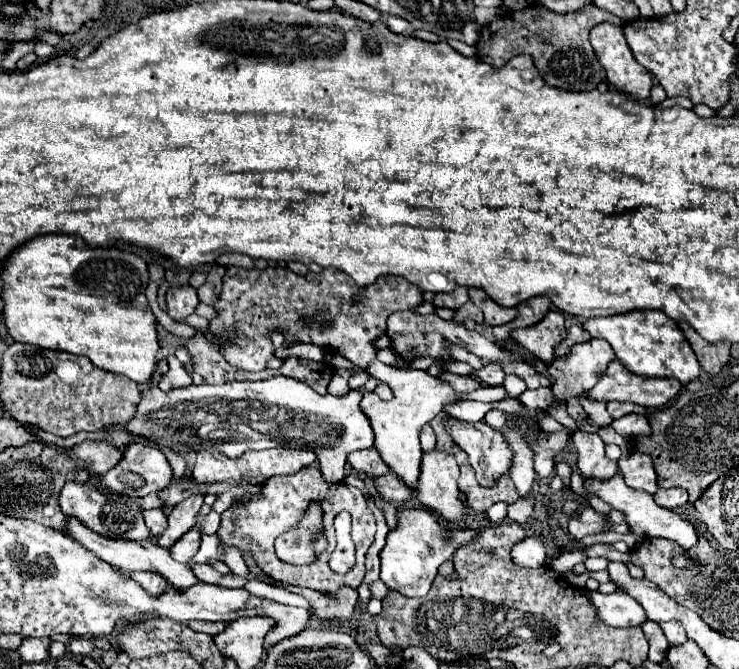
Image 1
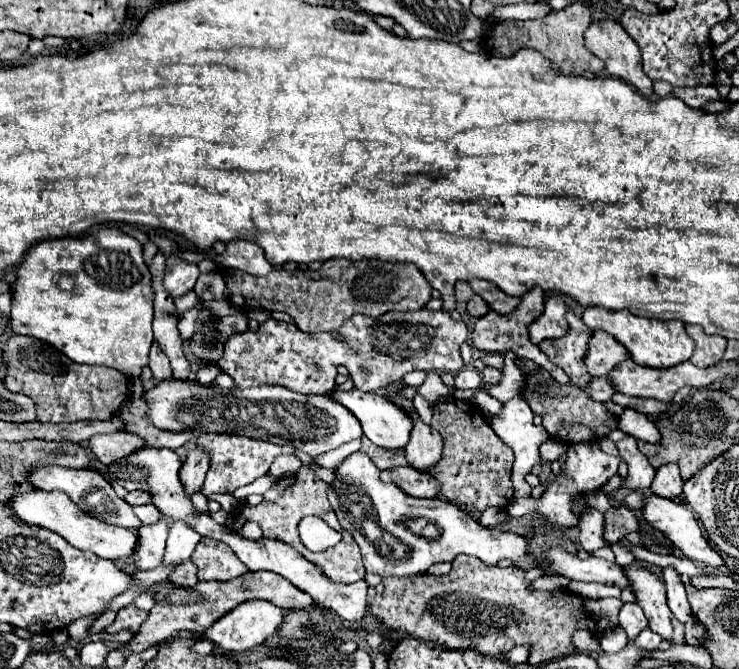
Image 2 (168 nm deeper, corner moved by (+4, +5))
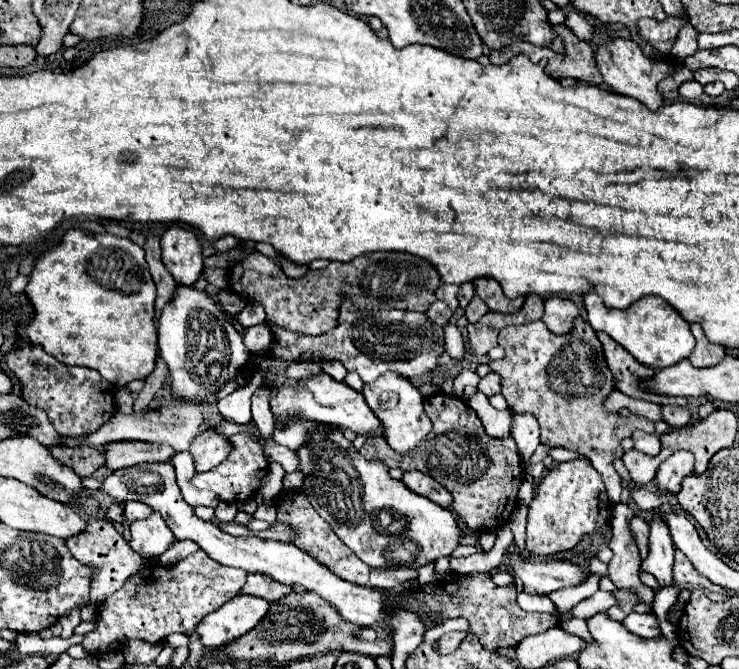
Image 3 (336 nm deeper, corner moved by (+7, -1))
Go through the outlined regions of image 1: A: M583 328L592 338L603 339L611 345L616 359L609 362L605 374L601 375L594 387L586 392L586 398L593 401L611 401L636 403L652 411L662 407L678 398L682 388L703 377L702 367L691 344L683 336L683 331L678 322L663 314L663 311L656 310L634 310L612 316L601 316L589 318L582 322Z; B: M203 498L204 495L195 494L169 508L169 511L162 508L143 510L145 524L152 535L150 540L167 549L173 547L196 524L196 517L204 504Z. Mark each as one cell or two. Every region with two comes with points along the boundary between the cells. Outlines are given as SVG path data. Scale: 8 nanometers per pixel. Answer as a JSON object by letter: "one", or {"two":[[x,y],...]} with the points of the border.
{"A":{"two":[[616,357],[629,372],[646,377],[674,377],[684,386]]},"B":{"two":[[167,511],[166,526],[161,533],[151,536]]}}

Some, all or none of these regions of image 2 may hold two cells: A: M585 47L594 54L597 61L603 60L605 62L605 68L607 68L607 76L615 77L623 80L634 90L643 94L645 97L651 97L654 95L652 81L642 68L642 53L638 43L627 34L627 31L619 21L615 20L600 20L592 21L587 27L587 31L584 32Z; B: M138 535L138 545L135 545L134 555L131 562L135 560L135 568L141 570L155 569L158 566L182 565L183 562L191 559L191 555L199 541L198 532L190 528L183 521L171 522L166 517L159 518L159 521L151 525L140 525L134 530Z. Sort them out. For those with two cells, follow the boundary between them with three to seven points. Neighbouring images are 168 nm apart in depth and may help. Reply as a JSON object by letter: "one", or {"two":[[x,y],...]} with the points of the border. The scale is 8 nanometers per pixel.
{"A":"one","B":{"two":[[171,522],[167,531],[162,564]]}}

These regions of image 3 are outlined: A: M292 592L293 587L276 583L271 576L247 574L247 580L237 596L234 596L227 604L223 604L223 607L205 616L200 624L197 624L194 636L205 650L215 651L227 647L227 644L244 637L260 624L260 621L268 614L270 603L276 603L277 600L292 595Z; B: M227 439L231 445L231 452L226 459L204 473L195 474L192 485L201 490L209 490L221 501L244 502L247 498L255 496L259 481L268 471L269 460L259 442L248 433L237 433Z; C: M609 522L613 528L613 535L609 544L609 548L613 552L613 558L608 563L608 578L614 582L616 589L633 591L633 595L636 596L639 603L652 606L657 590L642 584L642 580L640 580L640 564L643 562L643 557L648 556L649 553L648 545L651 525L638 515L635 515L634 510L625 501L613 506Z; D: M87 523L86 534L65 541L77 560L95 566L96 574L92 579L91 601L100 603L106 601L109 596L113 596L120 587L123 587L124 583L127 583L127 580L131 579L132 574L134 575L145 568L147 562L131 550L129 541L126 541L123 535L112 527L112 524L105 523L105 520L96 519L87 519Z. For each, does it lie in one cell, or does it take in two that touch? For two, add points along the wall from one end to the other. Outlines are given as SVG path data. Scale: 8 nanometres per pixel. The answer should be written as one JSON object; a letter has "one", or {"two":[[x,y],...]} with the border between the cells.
{"A":{"two":[[237,595],[255,595],[269,603]]},"B":"one","C":{"two":[[635,515],[627,522],[627,526],[633,542],[642,557]]},"D":"one"}

